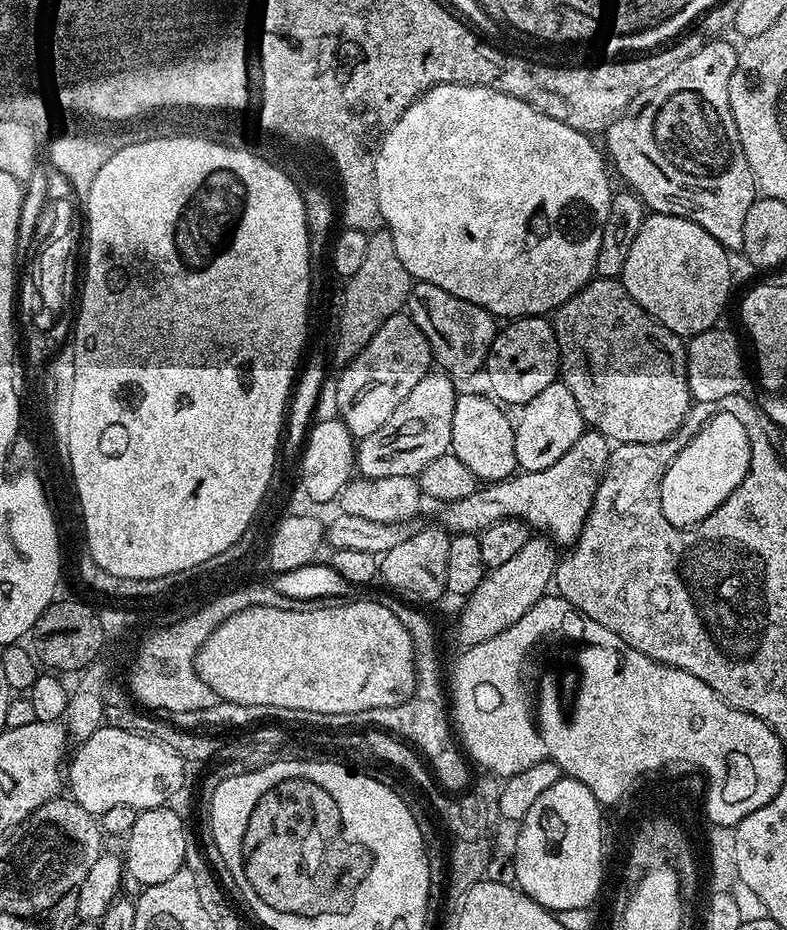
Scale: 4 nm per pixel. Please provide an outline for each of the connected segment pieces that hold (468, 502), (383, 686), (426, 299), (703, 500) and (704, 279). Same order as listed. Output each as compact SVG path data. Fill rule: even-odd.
M585 430L578 438L578 442L574 442L574 446L570 446L570 450L566 450L566 454L562 454L562 458L558 458L558 462L554 462L554 466L546 466L546 470L537 472L513 474L507 480L498 480L487 486L477 487L476 492L470 494L470 498L462 498L455 500L452 504L443 505L443 527L452 534L457 532L479 534L486 526L499 520L523 520L529 529L540 534L547 534L553 544L571 546L576 543L580 531L584 529L584 523L592 509L600 479L604 477L604 471L608 465L609 451L608 437L603 436L598 430Z
M349 599L347 602L338 602L332 609L282 610L270 605L254 605L253 608L236 612L206 638L206 642L200 647L196 655L196 672L216 692L221 701L229 704L245 704L247 708L250 706L278 706L291 710L314 711L318 714L354 715L359 717L366 710L405 704L416 689L416 647L412 644L411 634L406 626L402 626L398 614L394 614L394 610L388 608L387 603L381 602L379 604L376 600L354 599Z
M416 282L408 295L406 312L418 330L422 330L432 351L433 361L449 376L472 376L487 365L488 351L498 331L498 320L482 306L454 298L454 294L446 294L446 290L433 284Z
M716 412L664 472L659 487L663 517L675 528L692 528L700 524L742 484L749 466L749 432L734 414Z
M661 212L645 215L634 242L630 245L630 254L626 254L626 266L618 277L624 289L652 316L666 326L675 336L691 338L721 323L720 315L728 304L728 295L732 292L732 264L730 253L702 226L681 216L671 216Z

